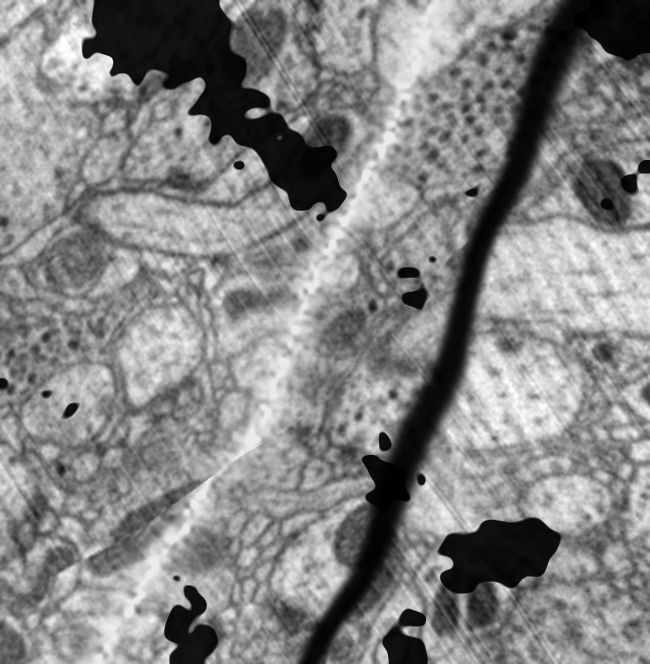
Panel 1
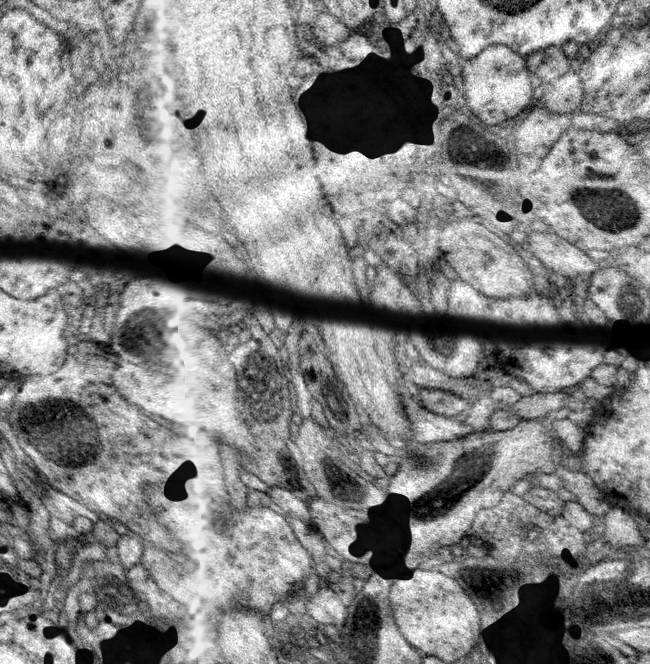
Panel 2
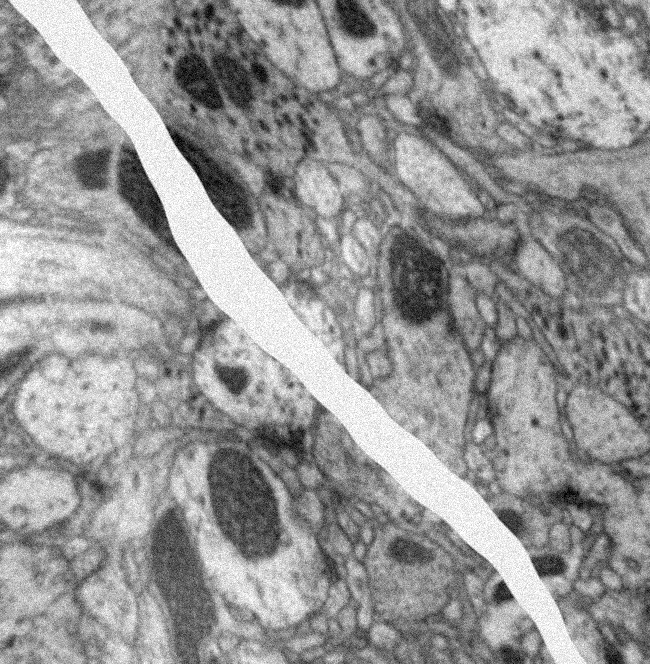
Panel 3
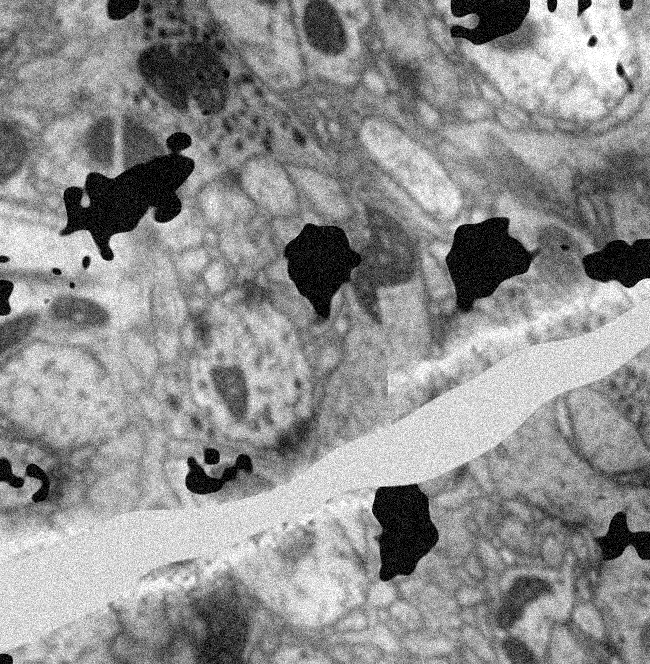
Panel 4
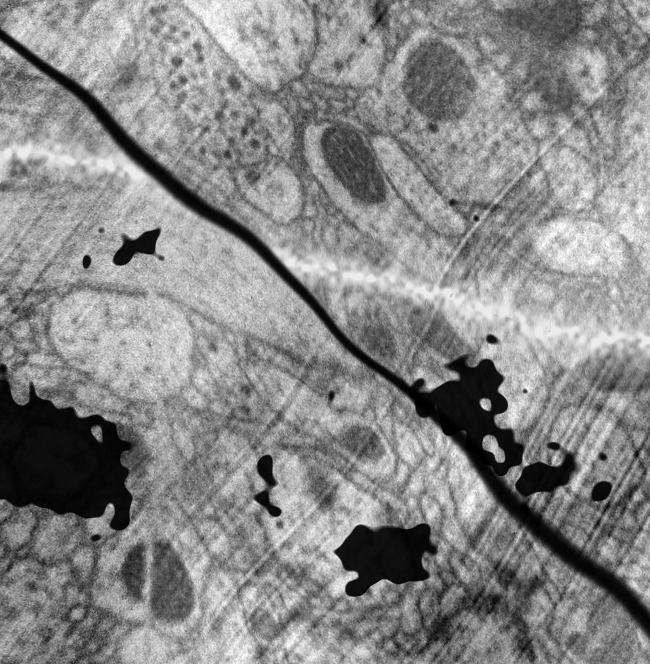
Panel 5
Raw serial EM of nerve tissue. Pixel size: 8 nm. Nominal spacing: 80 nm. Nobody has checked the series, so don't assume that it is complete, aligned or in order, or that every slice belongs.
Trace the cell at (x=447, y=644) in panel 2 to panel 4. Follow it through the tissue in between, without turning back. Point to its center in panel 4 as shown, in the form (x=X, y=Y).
(x=606, y=437)

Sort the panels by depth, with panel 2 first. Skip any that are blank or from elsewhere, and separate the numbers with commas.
2, 5, 1, 3, 4

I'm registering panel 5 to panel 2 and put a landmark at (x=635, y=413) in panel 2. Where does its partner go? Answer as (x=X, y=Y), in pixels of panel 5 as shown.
(x=452, y=652)

